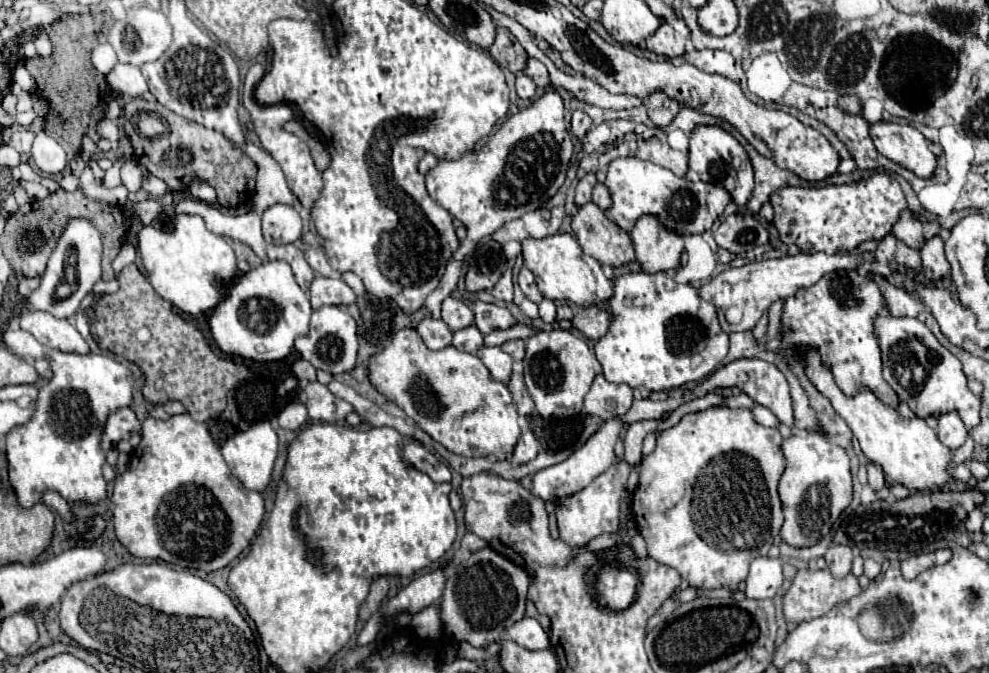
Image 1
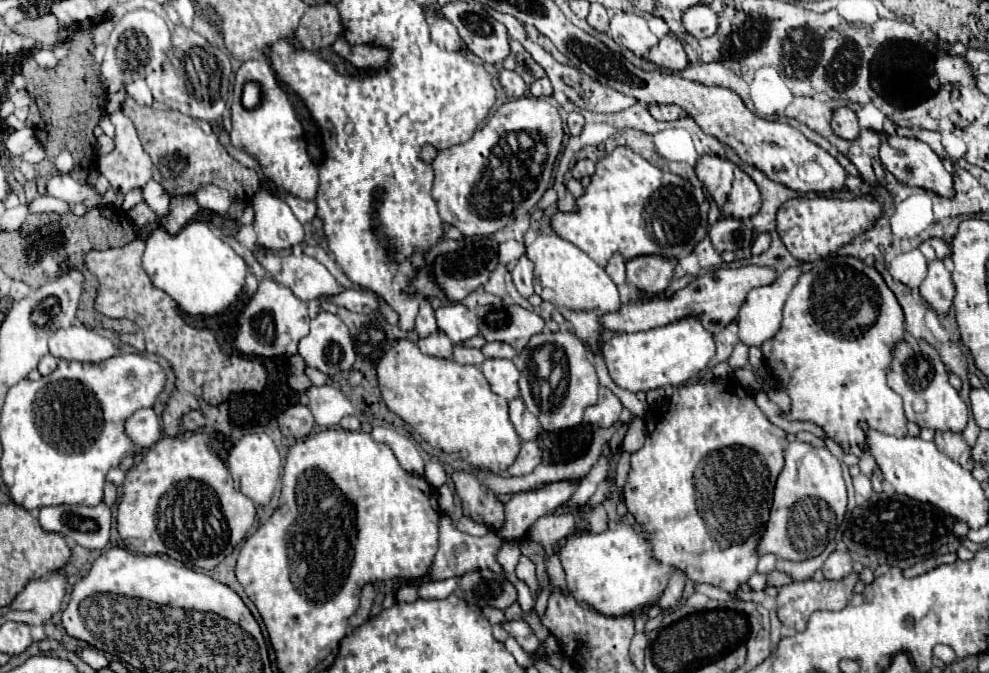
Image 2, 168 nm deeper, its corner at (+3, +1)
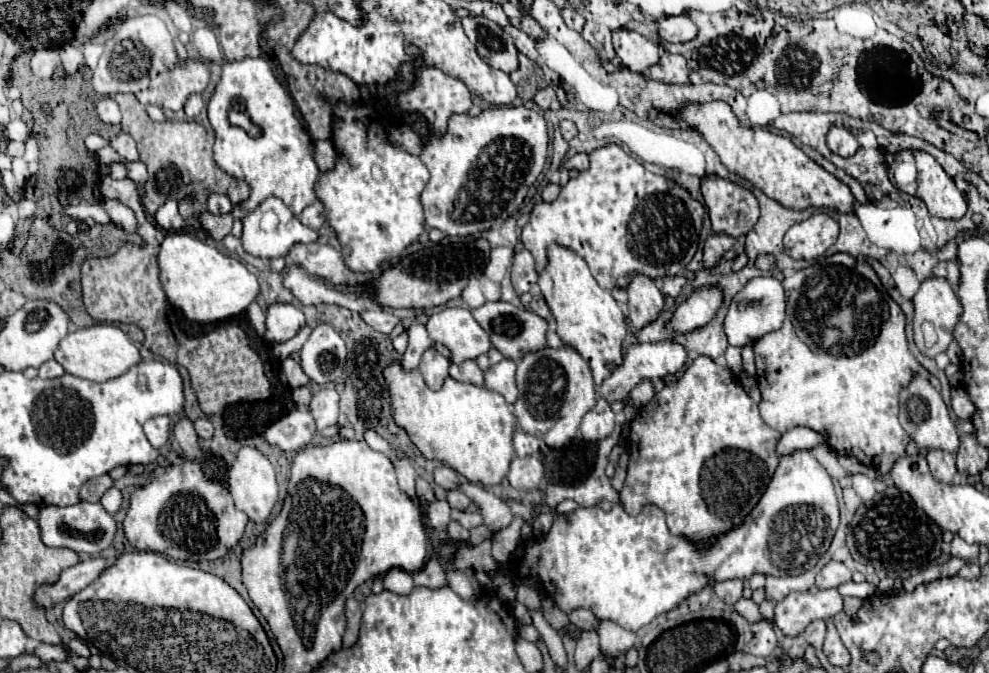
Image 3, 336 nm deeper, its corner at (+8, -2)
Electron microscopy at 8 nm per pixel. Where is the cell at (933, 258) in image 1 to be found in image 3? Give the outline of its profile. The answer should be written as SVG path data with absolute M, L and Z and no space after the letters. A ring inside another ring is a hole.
M929 277L921 283L919 291L915 293L913 297L913 305L915 305L915 319L913 319L913 325L915 325L915 343L919 347L921 353L925 353L927 357L935 357L937 353L945 351L949 347L949 343L953 341L953 327L955 323L959 321L959 315L961 315L961 303L953 291L953 287L947 283L947 279L939 279L939 277ZM923 323L931 323L933 329L935 329L935 343L929 345L925 341L925 335L923 335Z

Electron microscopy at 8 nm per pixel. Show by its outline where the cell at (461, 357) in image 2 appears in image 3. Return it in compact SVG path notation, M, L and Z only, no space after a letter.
M471 359L461 361L461 363L451 363L449 367L449 375L453 379L459 379L463 383L475 383L475 385L483 385L483 371L479 369L479 365Z

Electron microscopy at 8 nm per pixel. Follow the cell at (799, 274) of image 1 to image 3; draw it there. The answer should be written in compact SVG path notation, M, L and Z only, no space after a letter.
M699 287L695 289L673 313L667 321L667 329L677 335L685 335L705 327L723 305L723 289L721 287Z

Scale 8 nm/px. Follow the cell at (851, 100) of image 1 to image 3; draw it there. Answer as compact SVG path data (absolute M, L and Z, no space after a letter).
M833 125L833 127L829 129L829 133L827 133L827 145L831 147L833 153L843 155L843 157L853 155L853 153L859 149L857 137L855 137L849 129L837 127L837 125Z

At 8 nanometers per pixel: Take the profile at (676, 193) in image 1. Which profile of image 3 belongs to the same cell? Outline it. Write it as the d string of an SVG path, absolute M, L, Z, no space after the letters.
M611 143L607 147L595 149L589 153L589 159L591 167L581 171L575 179L569 179L555 203L539 203L533 207L531 219L521 231L521 243L535 257L537 271L543 271L547 265L547 245L557 243L581 255L605 291L611 291L615 285L627 287L635 275L647 275L651 279L679 275L679 271L683 271L697 253L705 207L673 179L647 171L619 145Z

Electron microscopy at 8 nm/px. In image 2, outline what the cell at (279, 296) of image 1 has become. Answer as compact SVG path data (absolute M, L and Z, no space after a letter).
M264 280L258 286L258 292L250 298L244 312L238 318L236 330L236 348L244 354L256 356L294 356L298 352L298 342L308 334L308 306L292 294L290 288Z

